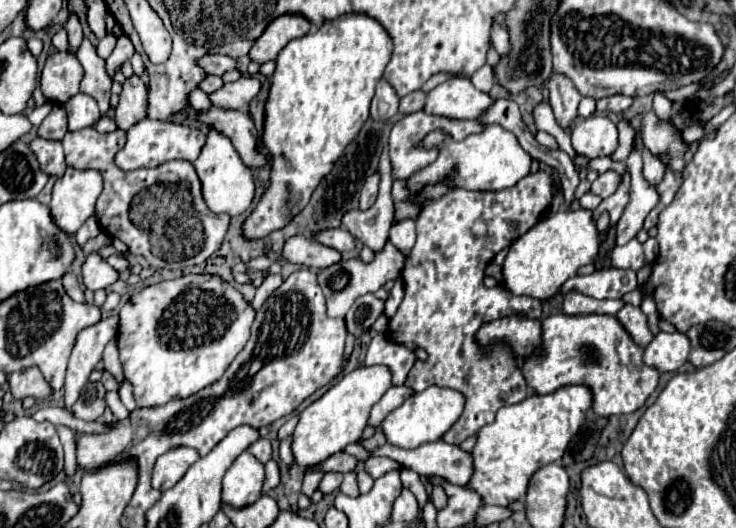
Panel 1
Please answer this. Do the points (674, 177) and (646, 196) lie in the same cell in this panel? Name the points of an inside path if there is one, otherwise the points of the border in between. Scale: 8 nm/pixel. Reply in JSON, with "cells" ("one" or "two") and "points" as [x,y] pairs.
{"cells":"two","points":[[643,228],[647,215],[659,202],[659,194],[653,185]]}

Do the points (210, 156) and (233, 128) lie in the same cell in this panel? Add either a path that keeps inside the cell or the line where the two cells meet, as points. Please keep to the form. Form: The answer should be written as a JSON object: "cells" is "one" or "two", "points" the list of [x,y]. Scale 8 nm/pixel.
{"cells":"two","points":[[210,129],[226,135],[231,140],[237,153],[239,153],[243,163],[250,168]]}

